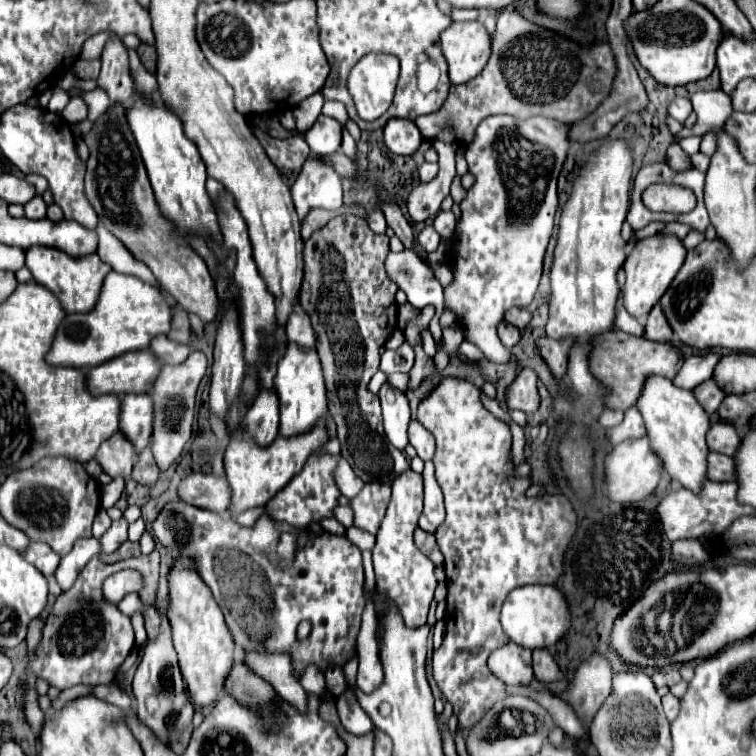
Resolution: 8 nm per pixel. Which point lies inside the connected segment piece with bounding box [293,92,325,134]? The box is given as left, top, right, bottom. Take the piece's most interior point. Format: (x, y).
(306, 113)

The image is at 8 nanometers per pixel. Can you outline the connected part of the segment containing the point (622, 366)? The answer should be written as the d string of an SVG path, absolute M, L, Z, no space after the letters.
M609 330L593 338L593 348L589 352L589 370L605 388L609 388L609 396L605 396L605 408L625 410L635 406L645 376L661 374L665 378L673 378L681 366L679 350L669 342L649 342L645 338L637 338L625 334L621 330Z

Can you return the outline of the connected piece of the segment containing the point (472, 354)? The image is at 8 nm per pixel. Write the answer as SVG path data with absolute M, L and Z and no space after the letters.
M463 340L463 344L461 344L461 352L469 358L469 360L473 360L473 362L481 362L485 356L481 356L481 350L475 346L475 344L469 344L467 340Z

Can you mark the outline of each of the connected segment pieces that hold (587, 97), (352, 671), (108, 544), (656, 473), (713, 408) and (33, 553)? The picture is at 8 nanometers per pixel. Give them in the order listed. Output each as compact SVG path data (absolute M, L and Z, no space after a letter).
M501 10L497 18L497 30L493 36L493 52L483 72L479 72L473 80L465 84L453 84L443 108L429 116L419 116L415 124L425 140L435 138L441 128L453 126L457 140L461 140L463 144L471 144L477 124L493 114L511 114L517 118L547 116L559 122L577 122L595 112L595 108L605 100L605 96L609 96L609 88L613 88L615 74L617 64L613 60L613 52L609 52L609 44L595 44L593 48L583 48L569 38L563 38L551 30L531 24L517 10Z
M351 658L343 666L343 674L347 680L347 690L337 698L337 712L341 718L341 724L345 726L347 732L361 736L367 734L373 728L373 722L369 716L363 712L363 708L357 704L355 696L355 676L357 676L357 658Z
M119 518L111 524L111 528L103 534L101 538L101 546L103 546L103 554L111 554L115 552L125 540L127 540L127 520Z
M647 438L637 440L625 440L605 456L605 486L607 486L607 498L619 500L619 502L637 502L647 498L655 492L661 478L661 460L651 452Z
M707 380L707 382L699 384L697 388L693 388L693 396L697 396L697 402L705 408L705 412L713 414L713 412L717 412L721 400L725 398L725 392L721 388L717 388L717 384L713 380Z
M31 542L29 548L25 550L23 558L27 562L31 562L39 572L43 572L45 578L53 576L53 572L57 570L57 564L61 560L61 556L57 552L53 552L47 544L43 542Z

